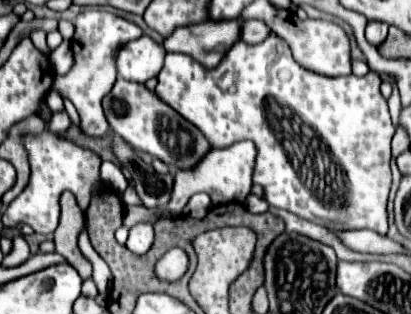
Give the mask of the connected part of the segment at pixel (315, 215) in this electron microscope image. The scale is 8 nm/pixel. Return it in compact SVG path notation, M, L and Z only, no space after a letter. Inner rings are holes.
M270 34L264 42L260 44L246 44L242 40L234 42L232 48L224 54L222 62L216 68L204 68L200 62L196 62L192 56L188 54L166 54L164 58L164 68L158 74L158 86L156 86L156 94L162 102L166 102L170 108L174 108L180 116L184 116L188 122L192 122L194 126L198 126L202 130L202 134L206 134L208 142L214 148L226 148L238 140L252 140L258 146L258 158L256 158L256 176L254 176L254 184L260 184L264 190L264 200L274 206L274 208L282 208L288 210L304 220L310 220L314 224L320 226L334 226L334 230L374 230L378 234L386 234L388 232L388 212L386 212L386 204L388 204L388 192L390 192L390 140L394 136L394 124L390 122L390 112L386 106L386 100L380 94L380 76L376 72L368 72L366 76L358 78L354 74L350 76L340 76L340 78L328 78L322 74L316 74L312 70L302 68L290 52L290 46L278 38L276 34Z

